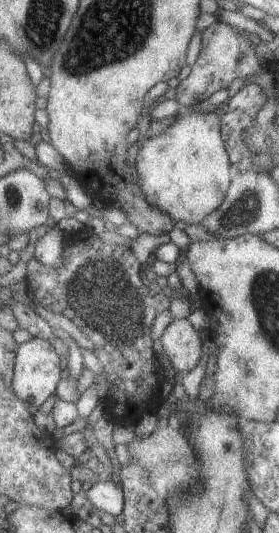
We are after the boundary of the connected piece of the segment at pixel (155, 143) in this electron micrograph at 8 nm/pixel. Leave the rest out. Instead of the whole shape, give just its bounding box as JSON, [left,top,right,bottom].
[136,109,236,225]

